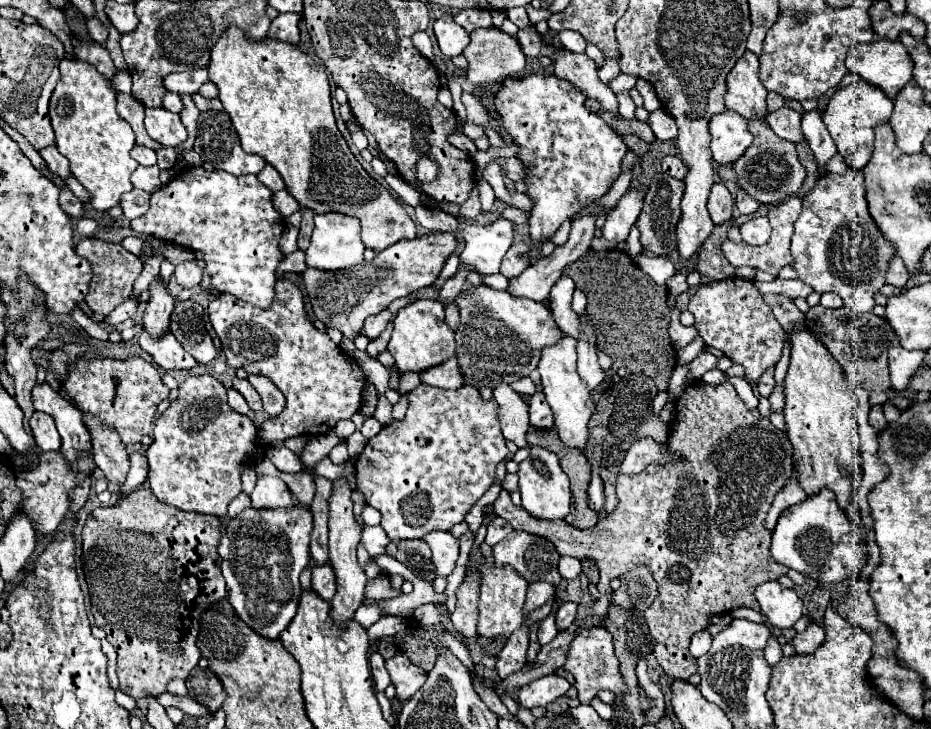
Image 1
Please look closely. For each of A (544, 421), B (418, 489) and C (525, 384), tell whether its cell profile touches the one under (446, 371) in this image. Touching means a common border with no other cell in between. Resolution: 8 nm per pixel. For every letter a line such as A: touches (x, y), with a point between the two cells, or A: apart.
A: apart
B: touches (440, 387)
C: apart

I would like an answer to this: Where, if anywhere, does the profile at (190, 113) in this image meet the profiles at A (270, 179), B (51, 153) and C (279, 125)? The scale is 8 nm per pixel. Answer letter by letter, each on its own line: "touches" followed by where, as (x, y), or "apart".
A: apart
B: apart
C: apart

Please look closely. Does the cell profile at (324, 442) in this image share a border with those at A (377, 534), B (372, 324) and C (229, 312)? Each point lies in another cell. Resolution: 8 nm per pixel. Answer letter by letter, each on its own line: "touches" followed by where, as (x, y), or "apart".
A: apart
B: apart
C: touches (321, 433)

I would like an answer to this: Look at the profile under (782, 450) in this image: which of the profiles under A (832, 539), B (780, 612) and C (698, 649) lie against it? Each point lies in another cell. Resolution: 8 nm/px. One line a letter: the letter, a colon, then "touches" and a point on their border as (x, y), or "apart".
A: touches (771, 554)
B: touches (755, 590)
C: touches (690, 643)

